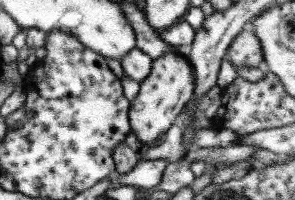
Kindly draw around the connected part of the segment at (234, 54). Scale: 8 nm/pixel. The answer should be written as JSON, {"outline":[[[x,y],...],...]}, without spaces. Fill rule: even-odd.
{"outline":[[[249,28],[240,30],[234,36],[230,42],[228,54],[230,56],[228,62],[234,66],[234,69],[238,66],[246,66],[249,69],[263,66],[264,56],[262,56],[260,42]]]}

